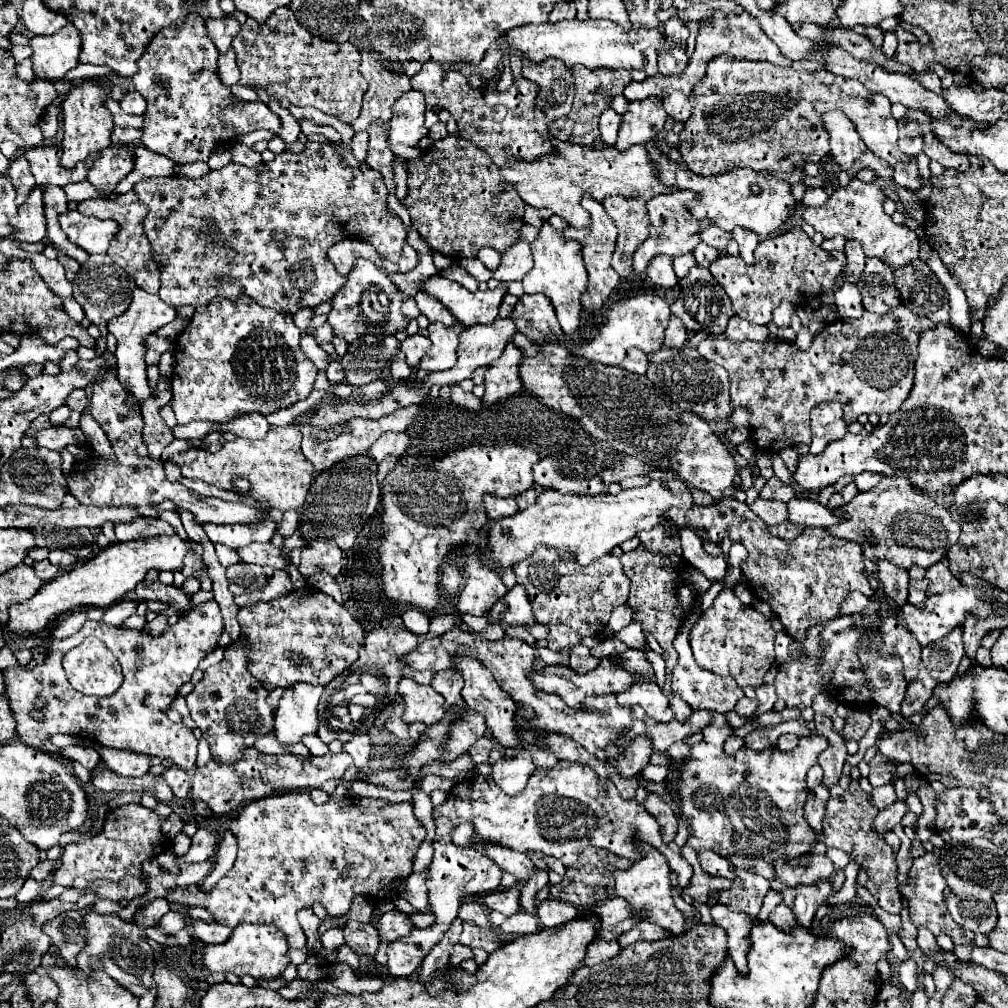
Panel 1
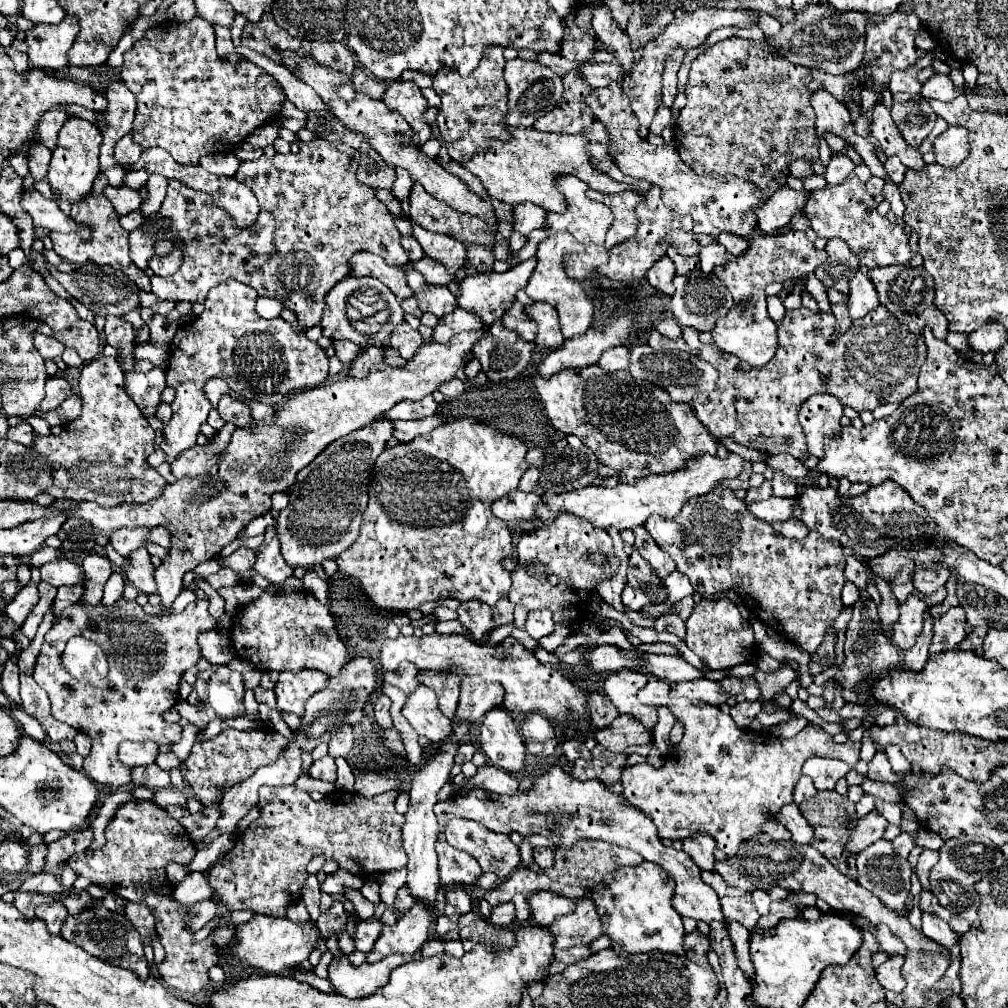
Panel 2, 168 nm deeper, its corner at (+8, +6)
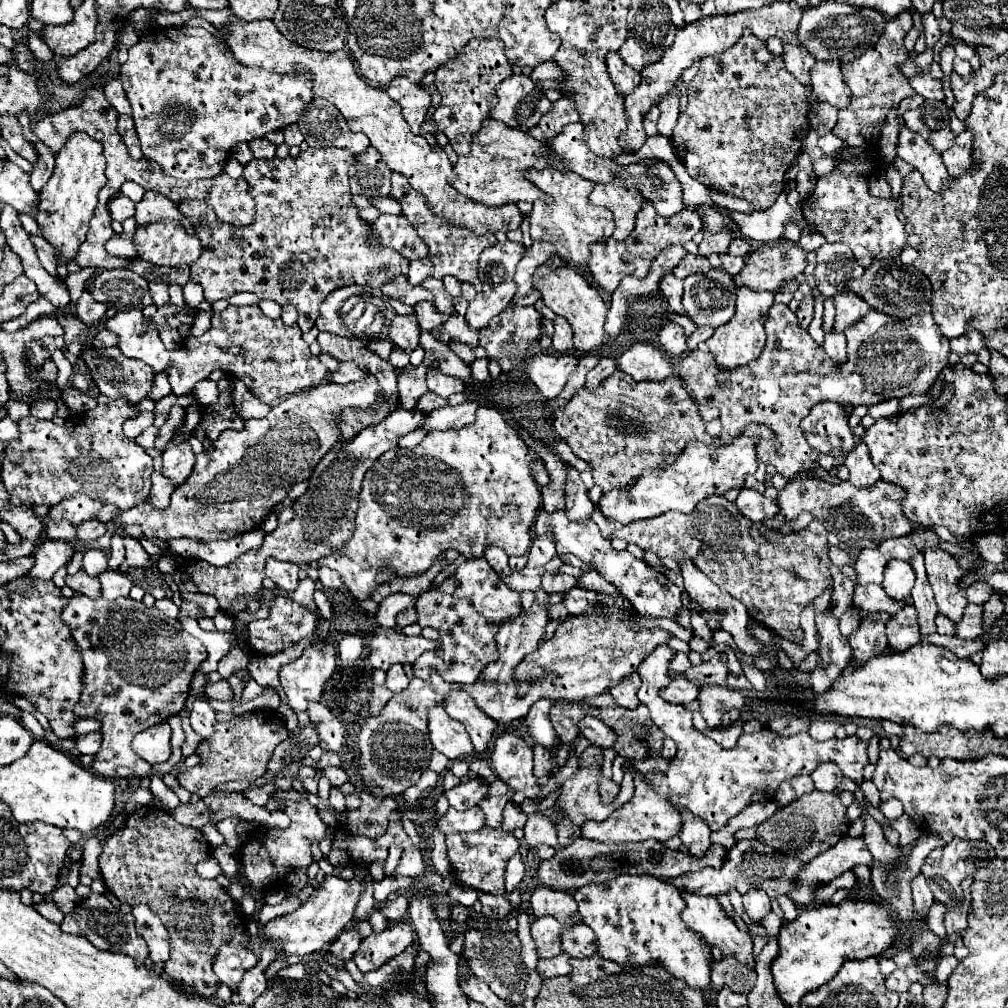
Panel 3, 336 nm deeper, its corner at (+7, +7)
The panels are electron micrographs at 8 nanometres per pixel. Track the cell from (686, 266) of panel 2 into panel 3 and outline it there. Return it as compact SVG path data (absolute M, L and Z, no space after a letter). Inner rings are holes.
M687 253L685 259L673 269L673 273L677 273L679 279L685 279L687 275L693 275L697 271L709 271L709 269L711 269L711 265L709 265L709 259L707 257Z

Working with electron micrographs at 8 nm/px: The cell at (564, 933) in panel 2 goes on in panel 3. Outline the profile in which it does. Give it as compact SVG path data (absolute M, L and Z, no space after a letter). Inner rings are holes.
M575 911L569 915L571 923L565 925L561 921L557 921L555 917L541 917L533 923L533 941L537 943L537 953L541 959L547 959L547 957L555 957L561 953L561 933L565 929L571 929L579 923L583 923L581 915Z

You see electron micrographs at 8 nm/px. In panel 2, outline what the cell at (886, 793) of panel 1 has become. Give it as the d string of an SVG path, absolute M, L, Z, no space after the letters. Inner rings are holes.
M864 794L864 798L856 804L856 816L858 816L858 818L860 818L860 816L866 816L868 812L872 812L872 808L874 808L874 796Z

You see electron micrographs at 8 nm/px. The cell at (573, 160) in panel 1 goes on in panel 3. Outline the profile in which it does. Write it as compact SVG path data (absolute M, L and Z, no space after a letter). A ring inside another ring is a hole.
M491 119L485 121L481 131L473 137L471 151L459 157L449 181L459 193L467 195L469 199L481 201L489 207L517 203L517 201L533 203L539 199L549 203L549 195L545 195L539 187L529 183L525 177L525 173L537 165L557 165L561 171L569 171L565 161L555 151L551 151L547 143L533 139L529 133L521 129L513 129Z

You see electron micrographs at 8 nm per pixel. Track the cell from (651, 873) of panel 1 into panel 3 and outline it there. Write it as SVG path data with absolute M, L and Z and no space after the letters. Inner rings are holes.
M619 875L605 883L589 883L573 893L583 923L597 935L597 953L603 959L627 965L661 961L673 975L685 979L693 989L709 985L709 947L681 919L685 901L679 891L653 875Z

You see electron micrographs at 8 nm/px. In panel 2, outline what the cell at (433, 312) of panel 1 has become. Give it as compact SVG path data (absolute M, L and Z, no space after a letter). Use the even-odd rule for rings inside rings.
M404 264L402 270L408 274L408 284L414 290L414 296L420 302L420 308L424 312L436 314L436 316L446 316L448 312L454 312L456 296L446 288L446 286L432 286L424 278L416 274L416 270L410 264Z

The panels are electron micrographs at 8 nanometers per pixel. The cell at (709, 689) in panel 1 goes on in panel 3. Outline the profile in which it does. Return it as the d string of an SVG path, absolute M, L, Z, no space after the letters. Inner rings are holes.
M677 677L669 683L669 687L665 687L665 691L661 691L661 697L665 697L669 703L679 703L679 705L687 705L691 701L697 699L701 687L697 687L695 683L691 683L685 677Z

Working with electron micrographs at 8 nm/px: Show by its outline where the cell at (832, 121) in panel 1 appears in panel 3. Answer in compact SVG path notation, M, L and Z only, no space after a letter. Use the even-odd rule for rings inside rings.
M815 63L809 75L811 75L813 91L817 93L819 101L831 105L849 105L851 91L841 79L839 63Z

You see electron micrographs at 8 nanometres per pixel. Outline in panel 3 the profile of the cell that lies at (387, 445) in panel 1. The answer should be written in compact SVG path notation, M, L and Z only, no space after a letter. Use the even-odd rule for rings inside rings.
M465 401L457 407L441 407L437 411L431 411L429 415L425 415L425 421L419 425L419 429L423 431L447 431L447 429L459 429L465 427L473 421L475 417L475 409L479 405L475 401Z

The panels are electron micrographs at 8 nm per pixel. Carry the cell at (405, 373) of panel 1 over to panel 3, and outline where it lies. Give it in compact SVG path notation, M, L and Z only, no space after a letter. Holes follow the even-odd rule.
M347 361L347 363L341 363L335 373L331 373L329 381L349 383L349 381L359 381L363 377L365 377L365 371L361 371L361 367L357 367L357 361Z

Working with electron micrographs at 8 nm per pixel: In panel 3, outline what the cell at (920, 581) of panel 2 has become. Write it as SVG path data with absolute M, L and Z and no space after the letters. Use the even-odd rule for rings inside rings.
M943 549L925 551L925 569L929 585L935 593L939 613L947 615L955 623L957 619L961 619L967 605L965 591L957 587L957 579L963 577L967 571L961 569L957 561Z

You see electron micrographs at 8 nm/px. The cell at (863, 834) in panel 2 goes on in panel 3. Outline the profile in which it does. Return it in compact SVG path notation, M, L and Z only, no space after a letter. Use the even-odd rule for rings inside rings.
M845 835L835 847L817 855L811 863L807 863L799 871L795 879L795 889L789 891L789 897L799 907L815 905L813 889L817 885L835 879L837 875L841 875L847 869L853 869L855 865L869 865L869 863L871 863L871 853L865 845L865 839Z

